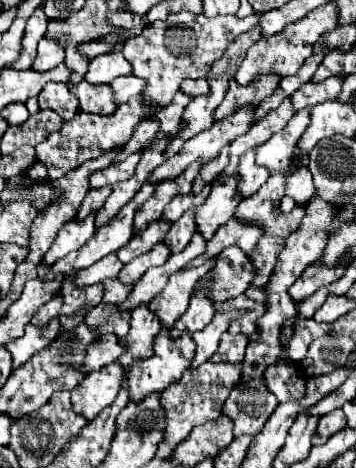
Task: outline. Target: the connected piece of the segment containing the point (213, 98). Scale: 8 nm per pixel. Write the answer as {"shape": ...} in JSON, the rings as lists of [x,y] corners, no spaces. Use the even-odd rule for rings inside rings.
{"shape":[[[211,83],[209,89],[211,91],[207,97],[203,97],[203,95],[195,97],[183,111],[183,121],[187,125],[183,127],[183,133],[179,133],[179,137],[175,137],[175,141],[171,141],[171,145],[167,147],[167,157],[179,153],[179,149],[183,147],[183,143],[187,139],[191,139],[193,135],[197,135],[203,129],[209,129],[213,125],[213,113],[217,109],[217,105],[221,103],[221,95],[225,95],[225,91],[221,91],[221,87],[217,87],[217,83]]]}

